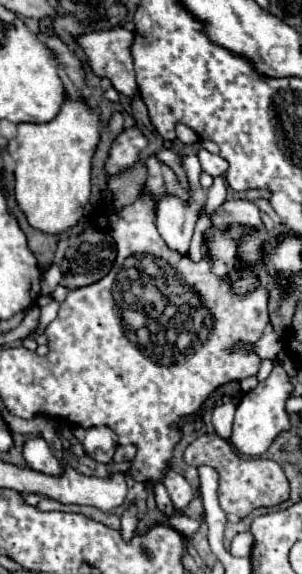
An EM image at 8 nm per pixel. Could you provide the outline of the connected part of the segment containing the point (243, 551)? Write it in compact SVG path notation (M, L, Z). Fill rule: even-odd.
M244 531L244 533L238 533L232 541L232 547L230 547L230 553L236 555L236 557L248 557L252 553L252 545L254 545L254 535L250 531Z

